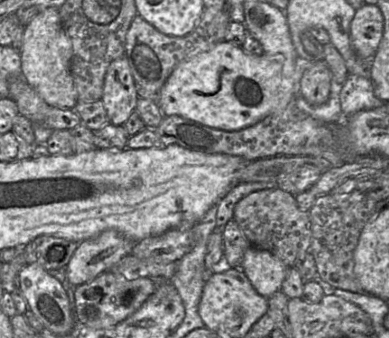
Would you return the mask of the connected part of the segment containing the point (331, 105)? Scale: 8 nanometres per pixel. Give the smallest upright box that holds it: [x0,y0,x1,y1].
[296,78,344,124]

